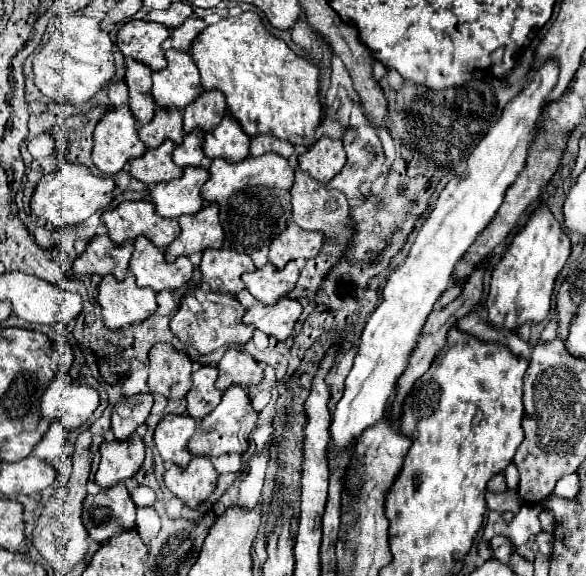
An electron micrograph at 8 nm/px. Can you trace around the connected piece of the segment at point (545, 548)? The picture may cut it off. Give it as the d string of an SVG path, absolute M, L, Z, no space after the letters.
M541 531L537 537L535 537L535 543L537 543L537 547L539 547L539 551L543 553L543 555L551 555L551 551L553 551L553 535L551 533L545 533L545 531Z

